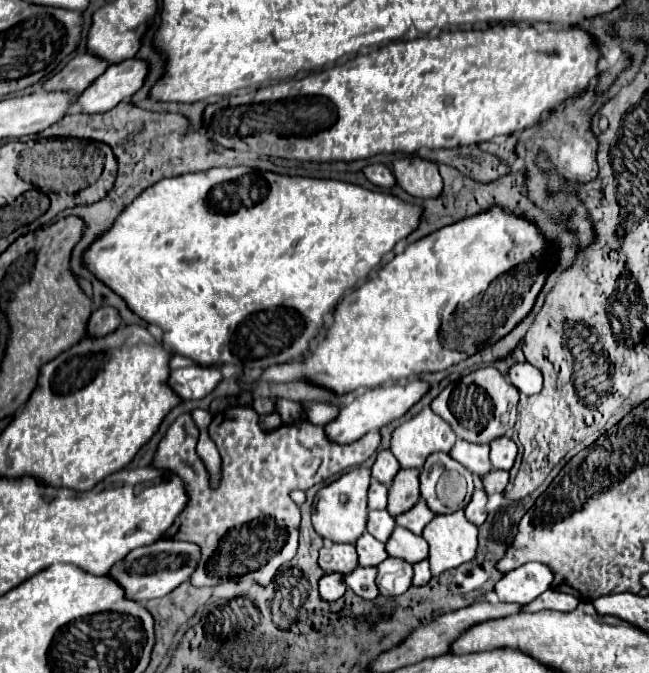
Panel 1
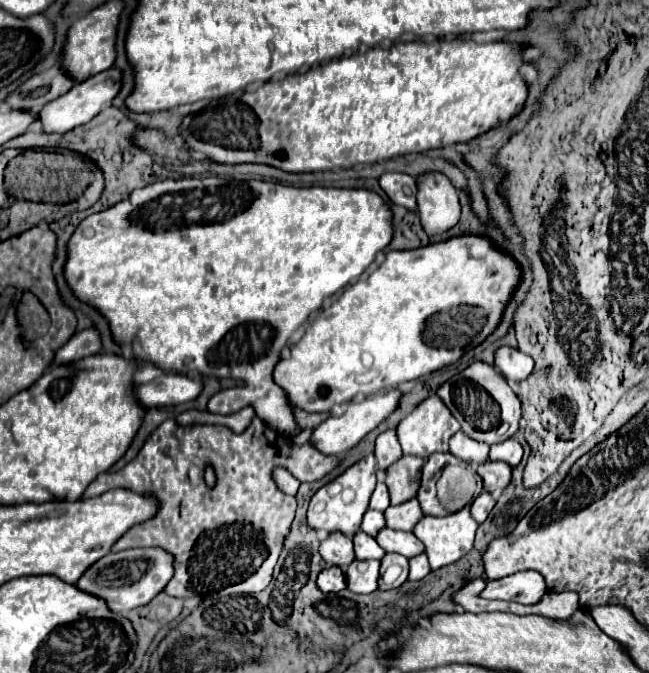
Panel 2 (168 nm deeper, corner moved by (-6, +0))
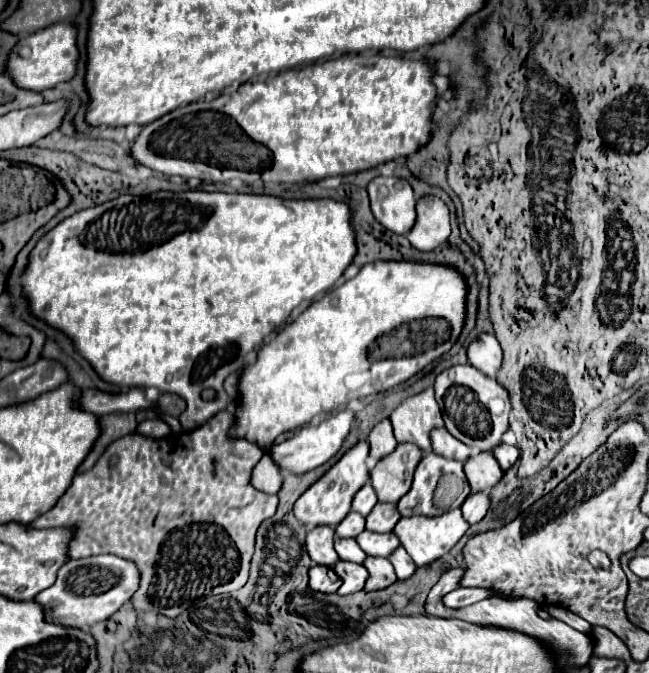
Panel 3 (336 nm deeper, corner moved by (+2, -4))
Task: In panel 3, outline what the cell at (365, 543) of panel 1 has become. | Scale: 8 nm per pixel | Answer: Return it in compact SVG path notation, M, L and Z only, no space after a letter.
M336 537L336 541L334 541L334 549L336 549L338 557L344 559L344 561L362 563L362 561L366 559L366 553L358 547L356 539L340 539L340 537Z

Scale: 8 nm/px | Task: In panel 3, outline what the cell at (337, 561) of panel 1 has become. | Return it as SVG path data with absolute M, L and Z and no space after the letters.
M318 525L312 531L308 531L306 549L308 549L308 555L312 557L314 563L326 565L326 567L334 567L336 565L336 561L340 557L334 551L332 541L334 541L334 529L328 527L328 525Z

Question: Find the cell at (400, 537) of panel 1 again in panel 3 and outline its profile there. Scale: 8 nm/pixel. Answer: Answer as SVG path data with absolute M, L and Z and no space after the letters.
M364 531L360 533L360 537L356 537L356 541L366 555L378 555L378 557L388 557L400 545L396 533L392 531L390 533Z

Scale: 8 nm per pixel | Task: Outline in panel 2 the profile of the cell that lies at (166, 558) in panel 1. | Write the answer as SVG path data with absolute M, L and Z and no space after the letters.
M140 547L140 549L126 549L118 553L108 553L96 561L76 583L82 591L98 595L106 599L108 607L116 613L128 613L140 605L146 605L164 591L164 585L172 579L174 573L174 557L160 547Z

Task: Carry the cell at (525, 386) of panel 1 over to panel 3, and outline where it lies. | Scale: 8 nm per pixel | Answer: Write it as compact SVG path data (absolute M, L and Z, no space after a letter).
M480 333L478 339L470 341L466 353L470 357L470 365L488 377L496 377L502 365L502 349L492 333Z

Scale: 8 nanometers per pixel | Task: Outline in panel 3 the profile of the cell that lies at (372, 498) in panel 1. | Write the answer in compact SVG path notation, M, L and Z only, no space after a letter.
M364 483L360 487L360 491L356 491L356 497L352 499L352 511L356 511L356 513L366 517L376 503L378 503L378 499L376 499L376 493L374 493L372 485Z

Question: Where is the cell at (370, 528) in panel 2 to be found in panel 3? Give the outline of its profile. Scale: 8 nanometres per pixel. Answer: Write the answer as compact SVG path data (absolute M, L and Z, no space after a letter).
M350 511L348 517L344 517L340 525L336 525L338 537L358 537L362 531L364 531L364 517L354 511Z

